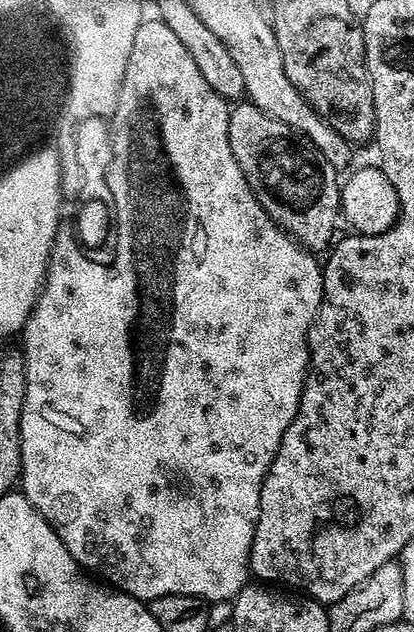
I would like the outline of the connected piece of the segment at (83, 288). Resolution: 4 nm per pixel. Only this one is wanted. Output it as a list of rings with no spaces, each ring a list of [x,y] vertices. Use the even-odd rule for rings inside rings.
[[[158,17],[144,21],[133,39],[116,109],[109,118],[112,163],[105,180],[107,187],[125,189],[125,205],[131,205],[131,209],[139,207],[141,211],[131,213],[131,217],[137,217],[131,219],[137,223],[133,225],[133,243],[125,243],[125,255],[117,255],[112,263],[100,261],[96,267],[85,265],[84,252],[75,255],[75,267],[65,267],[59,253],[51,255],[47,262],[47,278],[43,280],[35,307],[21,332],[21,358],[27,378],[19,422],[21,494],[37,513],[41,513],[53,533],[61,537],[61,545],[69,549],[80,567],[94,573],[112,588],[144,601],[166,595],[192,595],[211,605],[226,604],[247,586],[261,485],[281,445],[281,437],[285,437],[285,429],[289,429],[299,408],[309,370],[307,334],[311,332],[323,300],[320,260],[315,260],[318,258],[312,252],[300,247],[280,229],[249,189],[233,157],[233,149],[229,149],[230,116],[228,100],[219,96],[205,81],[180,38]]]

